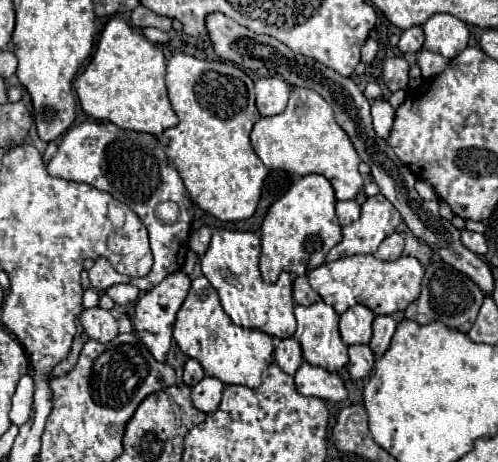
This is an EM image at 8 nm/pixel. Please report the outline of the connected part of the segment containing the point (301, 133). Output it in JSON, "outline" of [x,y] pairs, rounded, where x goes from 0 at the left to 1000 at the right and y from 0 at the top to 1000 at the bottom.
{"outline":[[[588,190],[572,242],[516,260],[504,281],[504,312],[524,351],[544,368],[568,368],[588,381],[653,381],[669,398],[677,433],[709,433],[729,403],[717,368],[725,346],[693,281],[673,264],[665,229],[633,195]]]}

